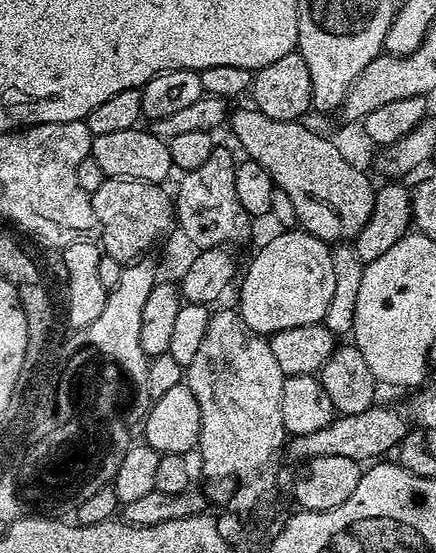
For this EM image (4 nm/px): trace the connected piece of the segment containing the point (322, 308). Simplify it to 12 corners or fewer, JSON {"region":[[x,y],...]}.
{"region":[[279,232],[239,280],[249,331],[323,323],[332,247]]}

